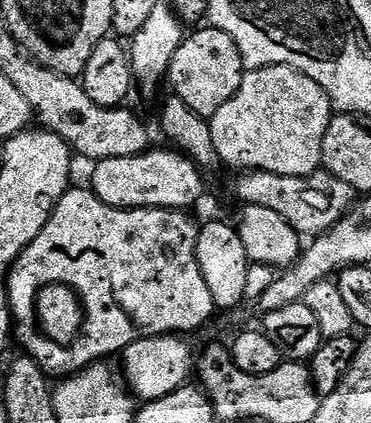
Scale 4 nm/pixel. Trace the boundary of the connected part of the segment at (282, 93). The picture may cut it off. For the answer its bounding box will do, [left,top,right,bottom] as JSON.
[209,64,332,176]

